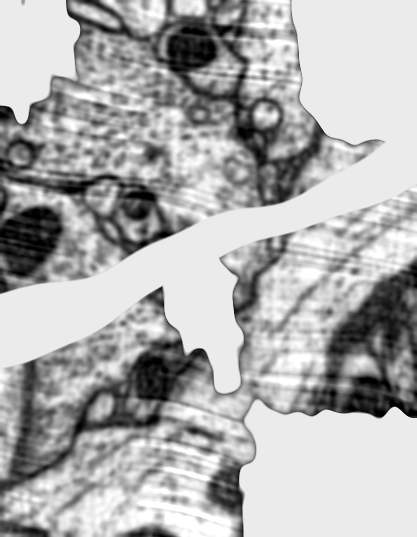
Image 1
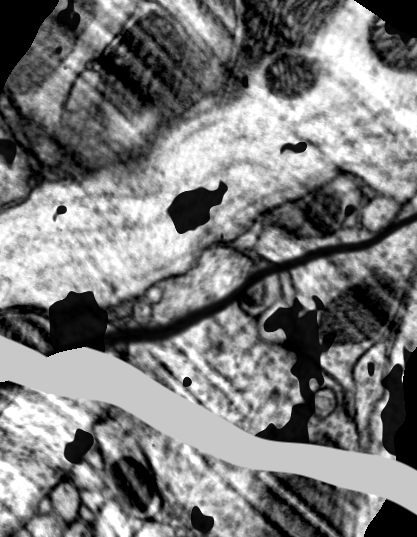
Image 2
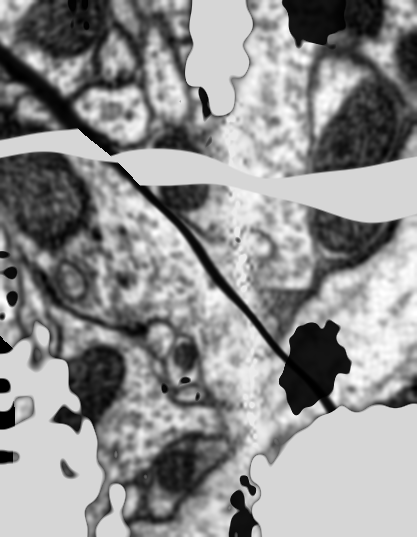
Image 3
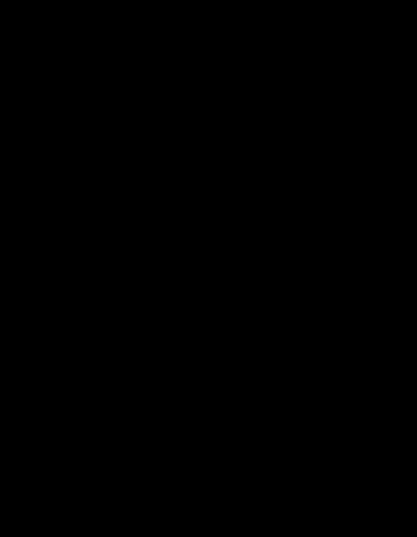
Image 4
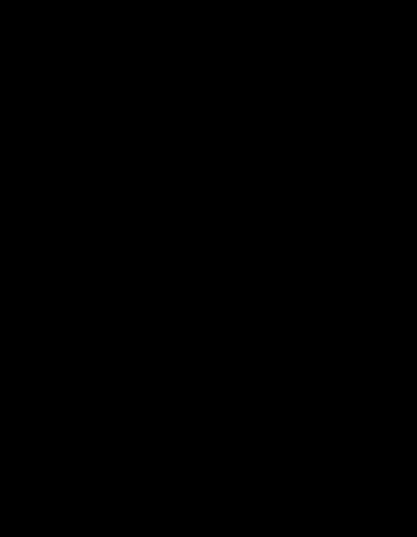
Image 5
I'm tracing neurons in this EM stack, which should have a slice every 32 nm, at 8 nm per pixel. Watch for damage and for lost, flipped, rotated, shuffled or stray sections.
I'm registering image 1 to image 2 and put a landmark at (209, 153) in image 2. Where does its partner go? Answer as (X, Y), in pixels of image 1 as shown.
(275, 388)

